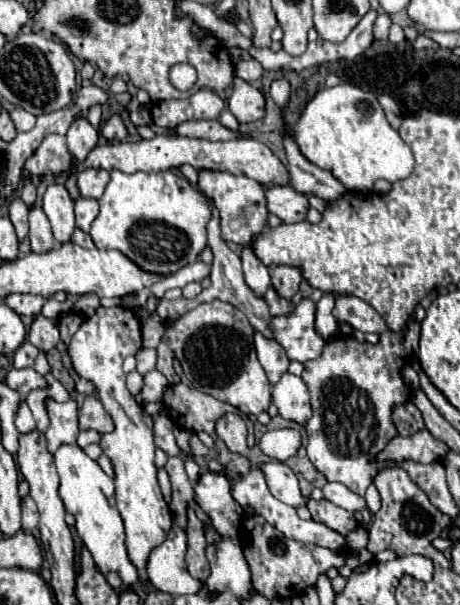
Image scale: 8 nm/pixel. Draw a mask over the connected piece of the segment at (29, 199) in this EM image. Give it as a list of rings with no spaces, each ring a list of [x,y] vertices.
[[[25,180],[21,186],[21,200],[27,204],[27,208],[33,208],[37,204],[37,190],[31,180]]]

